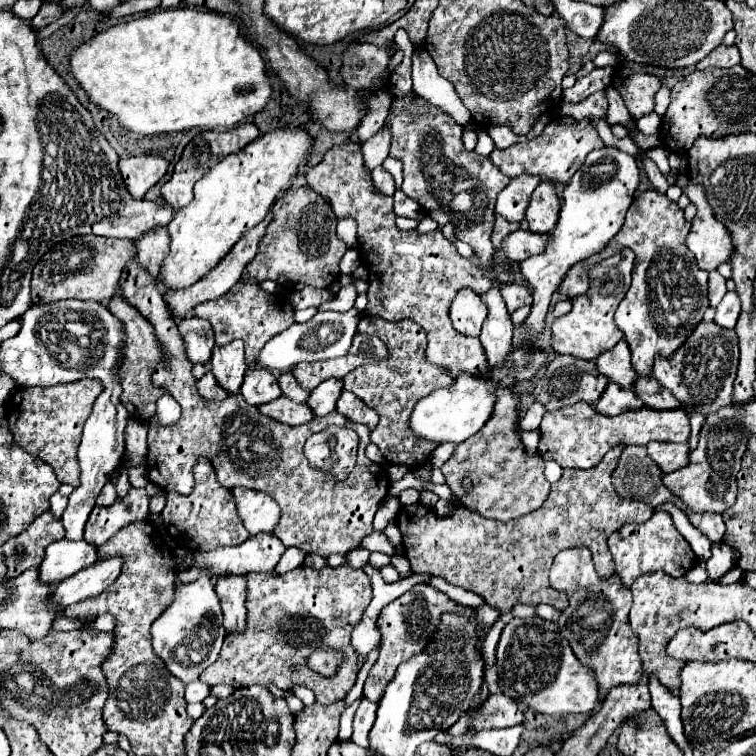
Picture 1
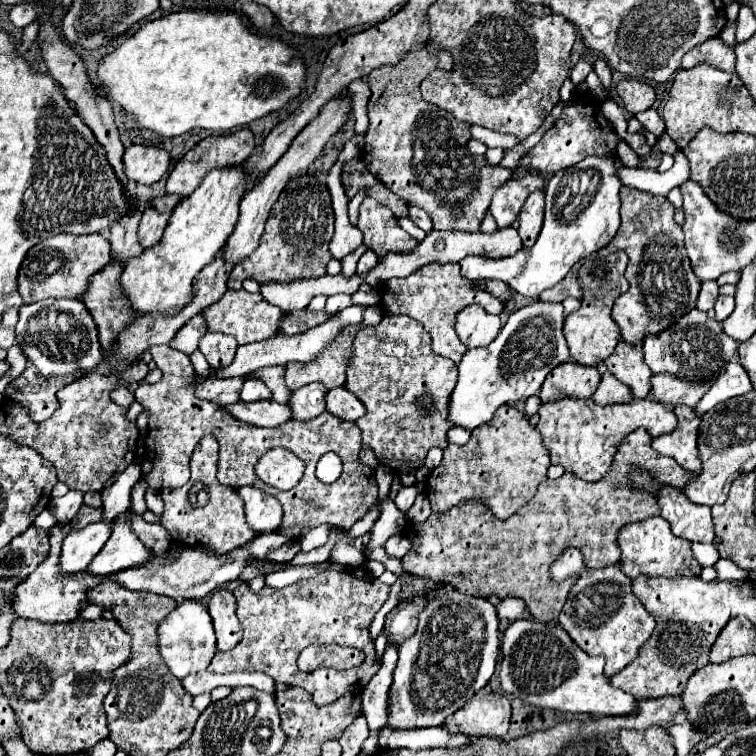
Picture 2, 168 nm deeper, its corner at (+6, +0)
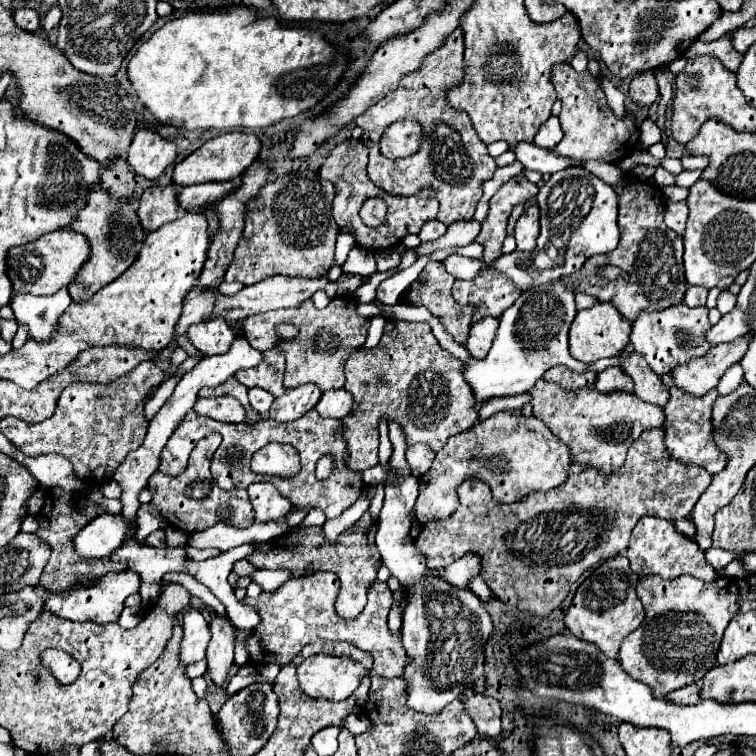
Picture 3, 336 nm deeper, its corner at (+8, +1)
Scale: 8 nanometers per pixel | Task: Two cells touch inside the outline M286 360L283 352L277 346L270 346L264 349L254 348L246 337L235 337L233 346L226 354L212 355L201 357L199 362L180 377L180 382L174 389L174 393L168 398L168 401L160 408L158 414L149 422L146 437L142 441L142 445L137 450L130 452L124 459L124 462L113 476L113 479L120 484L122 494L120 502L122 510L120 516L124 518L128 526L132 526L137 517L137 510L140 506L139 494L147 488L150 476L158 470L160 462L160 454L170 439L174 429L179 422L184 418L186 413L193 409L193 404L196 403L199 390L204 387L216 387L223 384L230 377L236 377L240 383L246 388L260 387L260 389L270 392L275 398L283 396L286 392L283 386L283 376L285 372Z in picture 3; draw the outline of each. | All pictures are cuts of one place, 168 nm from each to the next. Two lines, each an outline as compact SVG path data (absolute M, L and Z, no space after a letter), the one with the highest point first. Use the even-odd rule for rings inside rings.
M235 337L233 346L230 347L230 350L228 350L226 354L202 356L192 370L188 370L180 377L180 382L178 382L175 387L174 393L160 408L159 412L157 412L158 414L149 422L146 437L144 437L142 445L126 456L124 462L118 466L113 476L113 479L120 484L120 488L122 488L122 494L119 499L122 503L120 516L124 518L128 526L132 526L135 522L137 510L140 506L140 502L138 502L139 494L142 490L147 488L150 476L157 472L160 454L162 453L164 445L166 445L171 434L174 433L174 429L176 429L176 426L178 426L186 413L190 411L190 409L193 409L193 404L196 403L199 390L204 387L219 386L219 384L226 382L228 378L235 377L238 370L254 368L254 366L261 364L262 361L265 361L264 349L254 348L250 342L246 340L246 337Z
M277 346L264 348L265 361L254 368L238 370L235 377L246 388L260 387L270 392L275 398L283 396L286 392L283 386L286 360L283 352Z

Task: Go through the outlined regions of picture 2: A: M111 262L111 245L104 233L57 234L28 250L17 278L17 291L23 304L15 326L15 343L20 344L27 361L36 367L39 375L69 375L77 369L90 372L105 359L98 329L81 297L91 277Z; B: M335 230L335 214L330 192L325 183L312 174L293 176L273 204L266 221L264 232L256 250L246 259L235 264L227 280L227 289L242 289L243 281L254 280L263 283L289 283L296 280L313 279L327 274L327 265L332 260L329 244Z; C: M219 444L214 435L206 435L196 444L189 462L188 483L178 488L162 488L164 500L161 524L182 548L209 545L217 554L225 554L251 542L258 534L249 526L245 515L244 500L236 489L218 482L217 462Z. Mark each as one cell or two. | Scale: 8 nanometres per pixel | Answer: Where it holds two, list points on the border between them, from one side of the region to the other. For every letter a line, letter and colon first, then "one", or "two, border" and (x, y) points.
A: two, border (80, 298), (49, 297), (23, 304)
B: one
C: one

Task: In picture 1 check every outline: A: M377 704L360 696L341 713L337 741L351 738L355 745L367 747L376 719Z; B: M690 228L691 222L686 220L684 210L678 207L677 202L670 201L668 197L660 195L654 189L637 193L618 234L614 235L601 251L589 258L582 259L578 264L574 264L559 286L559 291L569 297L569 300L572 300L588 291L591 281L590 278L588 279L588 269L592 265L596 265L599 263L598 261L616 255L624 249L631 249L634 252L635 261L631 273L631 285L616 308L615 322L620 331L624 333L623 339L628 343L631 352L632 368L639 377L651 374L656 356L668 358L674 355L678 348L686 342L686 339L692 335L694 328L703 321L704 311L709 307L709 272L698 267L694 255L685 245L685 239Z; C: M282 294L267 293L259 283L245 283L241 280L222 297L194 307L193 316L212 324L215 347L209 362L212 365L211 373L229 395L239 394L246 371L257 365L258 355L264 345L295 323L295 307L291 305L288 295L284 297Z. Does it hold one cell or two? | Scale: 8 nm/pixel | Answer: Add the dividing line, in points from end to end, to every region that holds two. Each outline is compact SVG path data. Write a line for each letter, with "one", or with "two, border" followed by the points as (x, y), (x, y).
A: two, border (363, 696), (353, 715), (351, 737)
B: one
C: two, border (215, 346), (228, 344), (235, 338), (239, 338), (244, 345), (244, 362), (248, 368)

